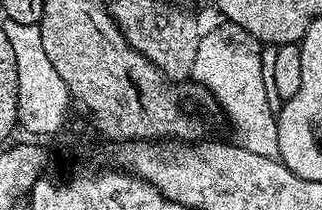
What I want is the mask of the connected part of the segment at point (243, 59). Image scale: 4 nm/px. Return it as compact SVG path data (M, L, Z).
M223 22L215 30L200 35L192 81L206 88L214 96L223 116L227 116L236 145L257 156L278 158L276 113L271 110L271 96L261 58L263 44L239 25Z

